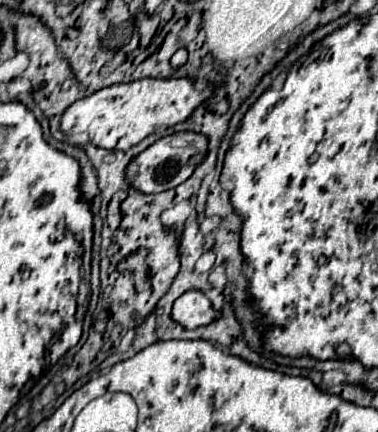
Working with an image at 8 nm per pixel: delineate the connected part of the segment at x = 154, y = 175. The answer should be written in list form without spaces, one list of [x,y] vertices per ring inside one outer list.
[[[174,132],[170,136],[156,140],[150,148],[138,154],[128,166],[126,176],[134,188],[146,194],[164,192],[188,180],[196,170],[196,166],[206,158],[206,152],[208,152],[208,140],[200,132]]]

